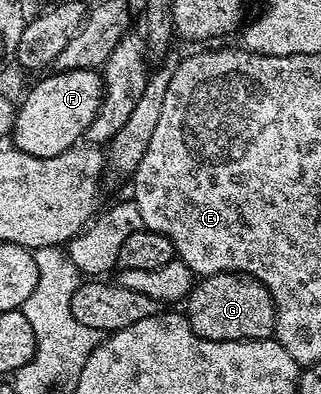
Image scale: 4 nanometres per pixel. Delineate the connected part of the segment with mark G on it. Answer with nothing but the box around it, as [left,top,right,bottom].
[186,274,276,342]

